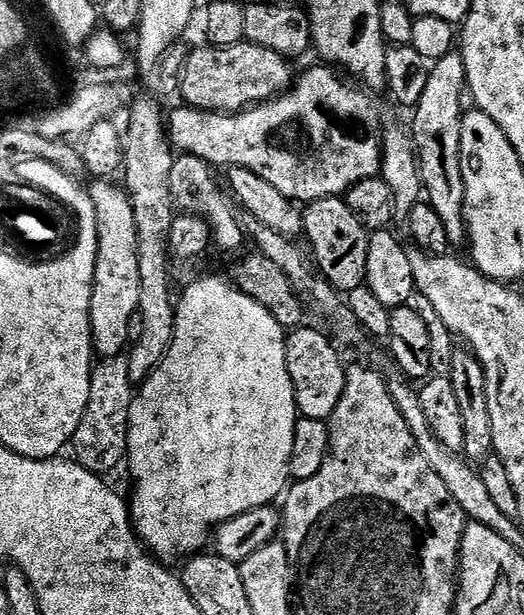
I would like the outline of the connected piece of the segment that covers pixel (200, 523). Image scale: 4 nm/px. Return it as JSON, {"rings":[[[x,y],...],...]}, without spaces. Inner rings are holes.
{"rings":[[[227,277],[199,278],[185,289],[189,290],[181,298],[179,295],[176,302],[174,340],[170,344],[170,352],[166,352],[162,364],[158,364],[154,373],[135,391],[128,421],[126,466],[132,469],[132,478],[136,481],[136,491],[133,492],[132,498],[130,497],[132,524],[140,541],[161,560],[187,560],[193,554],[201,553],[207,547],[204,546],[207,542],[209,545],[216,527],[254,508],[273,505],[277,501],[275,498],[279,499],[290,486],[290,456],[294,452],[294,428],[298,411],[294,384],[290,380],[290,368],[286,360],[286,330],[258,300],[252,299]]]}

